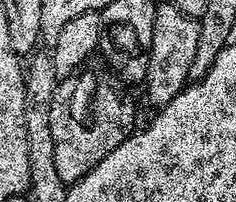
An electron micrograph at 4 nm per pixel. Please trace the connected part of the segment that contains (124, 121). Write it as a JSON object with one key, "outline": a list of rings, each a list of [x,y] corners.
{"outline":[[[89,70],[62,78],[51,97],[55,170],[67,185],[77,183],[84,175],[91,173],[91,169],[95,169],[95,165],[111,153],[111,149],[118,147],[135,130],[133,122],[137,119],[137,107],[132,97],[120,95],[116,82],[108,83]]]}

